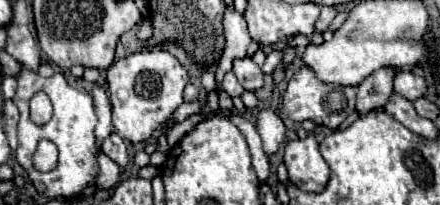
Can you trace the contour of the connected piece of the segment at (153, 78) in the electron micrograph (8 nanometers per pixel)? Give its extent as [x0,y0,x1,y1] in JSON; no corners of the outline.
[107,50,189,144]

